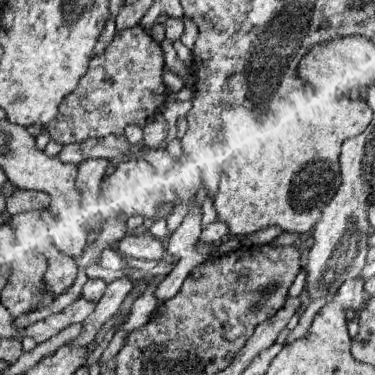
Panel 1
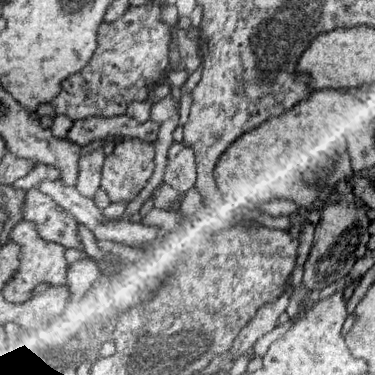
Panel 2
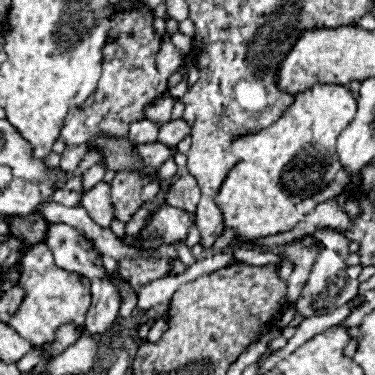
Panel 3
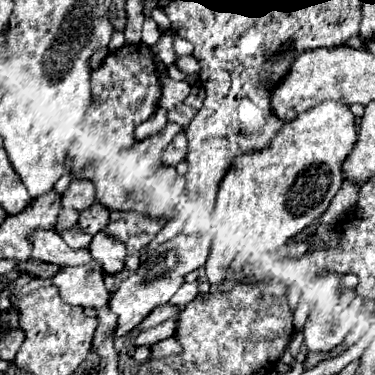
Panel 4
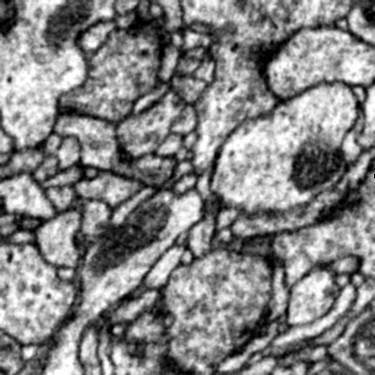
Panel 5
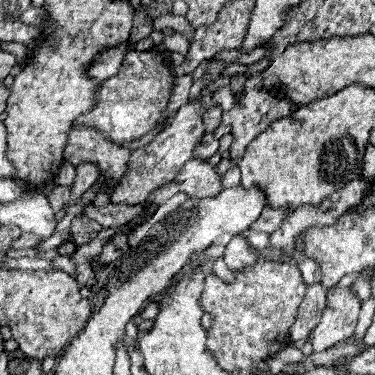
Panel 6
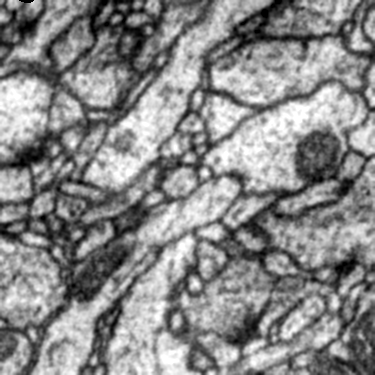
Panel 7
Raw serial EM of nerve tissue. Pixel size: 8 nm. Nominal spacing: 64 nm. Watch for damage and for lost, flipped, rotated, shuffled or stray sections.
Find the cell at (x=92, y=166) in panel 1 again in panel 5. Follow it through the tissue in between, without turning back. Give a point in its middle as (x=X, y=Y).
(x=96, y=213)

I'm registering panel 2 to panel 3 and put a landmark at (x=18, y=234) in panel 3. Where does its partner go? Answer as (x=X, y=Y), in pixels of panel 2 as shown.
(x=3, y=208)

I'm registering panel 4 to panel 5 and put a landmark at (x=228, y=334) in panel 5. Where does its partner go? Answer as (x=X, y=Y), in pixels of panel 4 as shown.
(x=244, y=368)

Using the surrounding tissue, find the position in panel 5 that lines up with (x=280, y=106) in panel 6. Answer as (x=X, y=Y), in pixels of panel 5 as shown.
(x=254, y=100)

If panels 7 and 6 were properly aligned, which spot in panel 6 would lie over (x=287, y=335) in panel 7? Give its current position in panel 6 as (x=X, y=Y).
(x=315, y=349)

